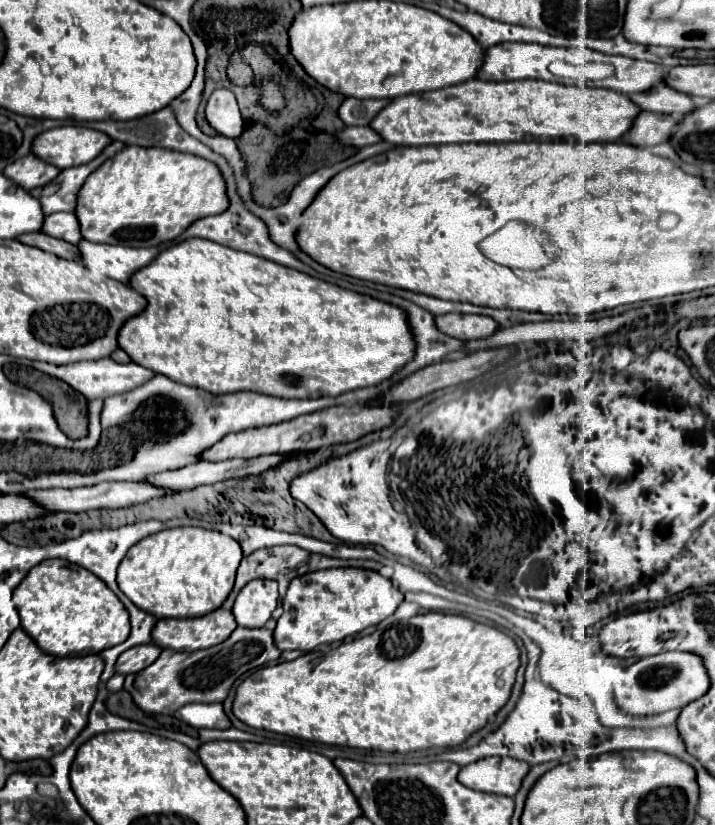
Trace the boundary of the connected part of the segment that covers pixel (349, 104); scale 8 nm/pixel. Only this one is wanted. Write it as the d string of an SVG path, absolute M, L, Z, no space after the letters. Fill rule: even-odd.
M346 98L338 108L338 116L346 126L366 126L386 104L388 100Z

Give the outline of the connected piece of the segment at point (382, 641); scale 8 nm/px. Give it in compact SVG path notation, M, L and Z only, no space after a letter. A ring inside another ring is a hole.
M428 612L398 622L386 620L372 634L328 652L308 652L292 662L256 670L240 682L232 712L252 728L332 746L384 752L458 746L508 702L518 666L520 652L508 634L466 616Z

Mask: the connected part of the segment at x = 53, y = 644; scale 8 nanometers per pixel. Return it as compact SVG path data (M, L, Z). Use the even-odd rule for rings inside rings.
M54 558L36 564L16 586L14 604L26 634L52 656L98 654L124 642L130 634L128 610L118 596L98 576L66 560L60 562Z

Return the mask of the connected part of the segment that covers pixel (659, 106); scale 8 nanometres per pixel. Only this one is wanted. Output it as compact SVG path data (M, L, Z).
M662 82L652 86L646 92L636 92L636 94L628 94L628 98L632 98L632 102L640 108L640 110L650 110L650 112L662 112L662 114L690 114L696 106L692 102L692 98L664 86Z

